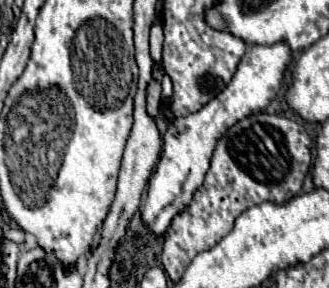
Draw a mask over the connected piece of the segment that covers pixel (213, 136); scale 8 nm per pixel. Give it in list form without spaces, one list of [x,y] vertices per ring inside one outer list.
[[[285,41],[273,45],[251,45],[245,51],[237,73],[223,89],[223,93],[211,99],[197,113],[191,113],[187,117],[175,117],[169,123],[169,129],[163,135],[161,159],[153,177],[149,179],[149,191],[143,201],[143,221],[149,233],[157,235],[167,231],[167,225],[171,225],[171,217],[175,217],[175,213],[179,213],[179,209],[183,209],[183,205],[191,201],[191,193],[195,193],[195,189],[203,183],[217,141],[239,119],[251,115],[253,111],[265,109],[275,99],[283,85],[285,69],[291,65],[291,61],[293,51]]]

